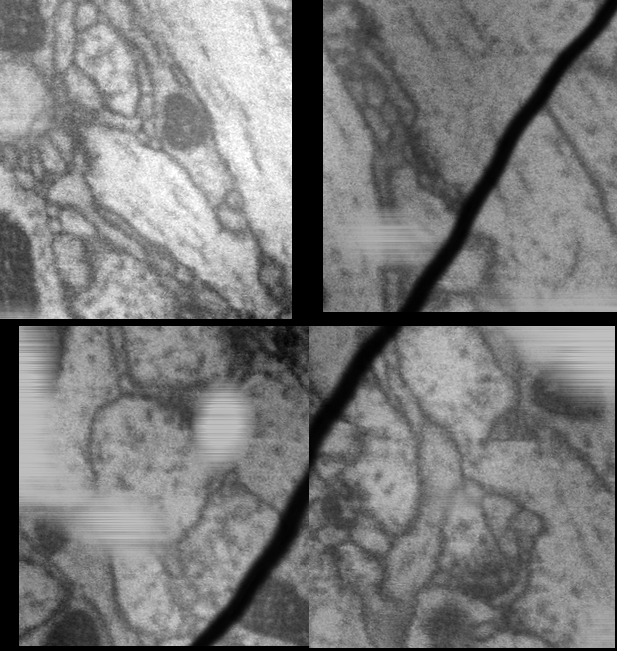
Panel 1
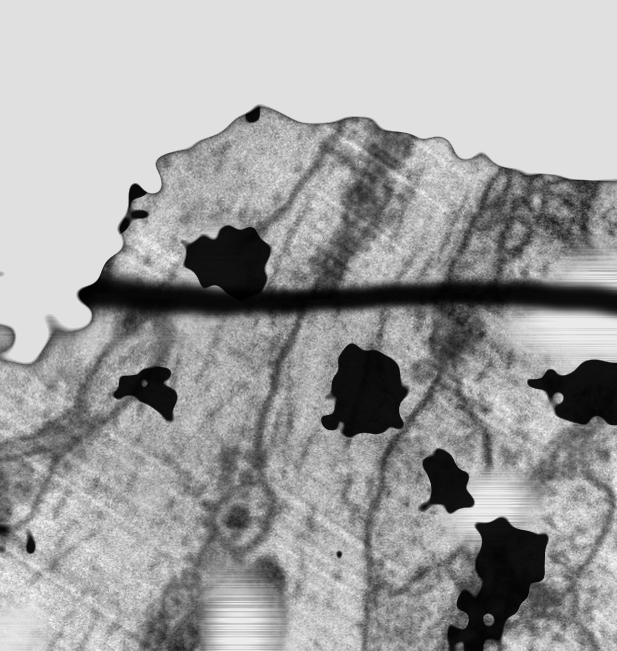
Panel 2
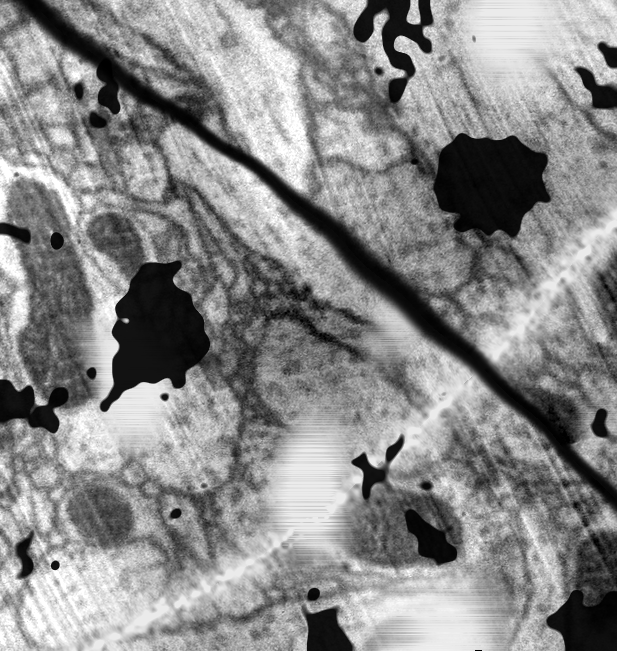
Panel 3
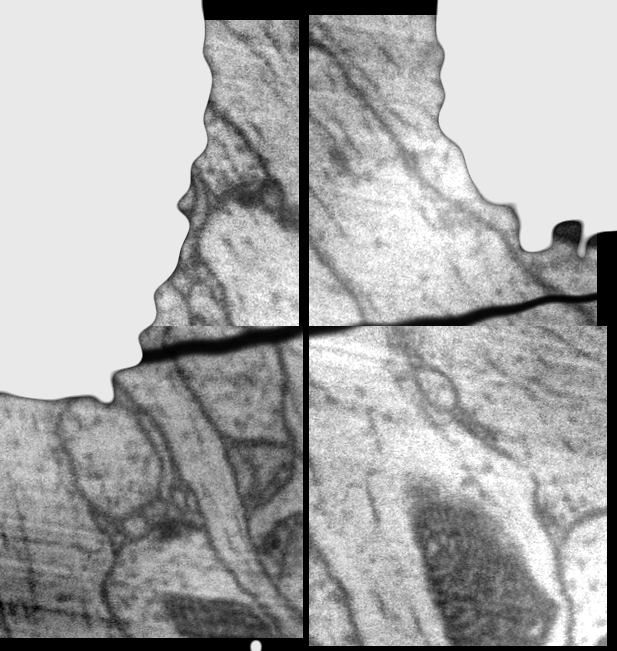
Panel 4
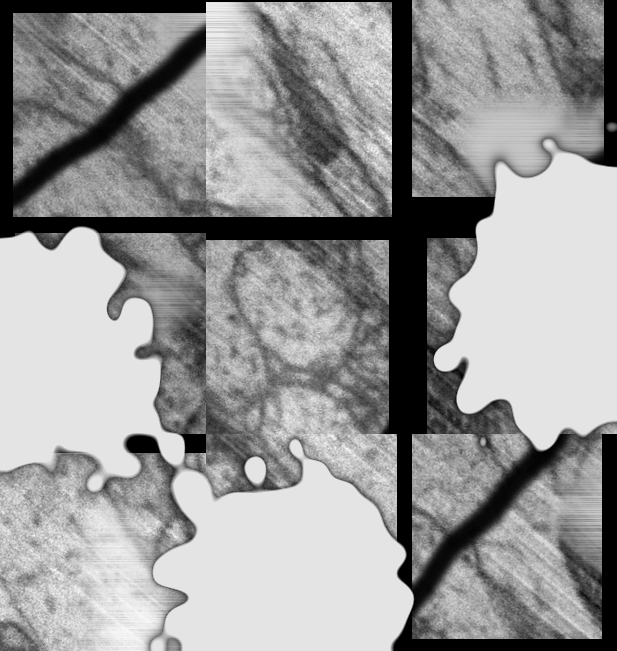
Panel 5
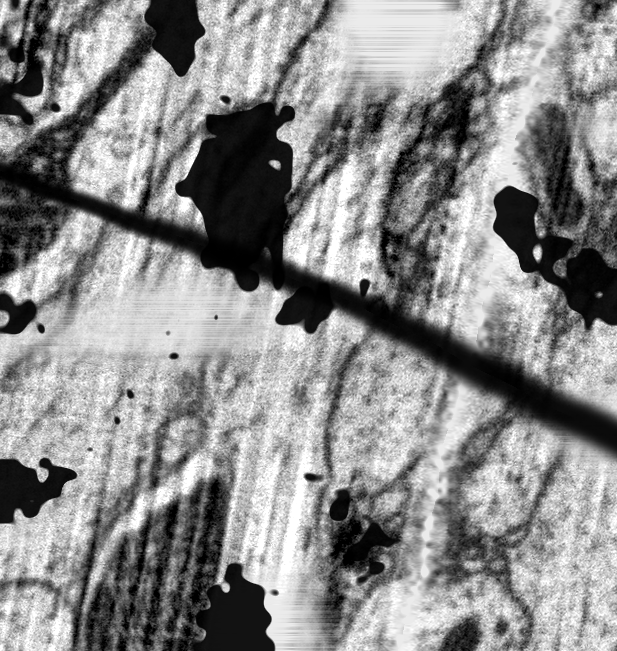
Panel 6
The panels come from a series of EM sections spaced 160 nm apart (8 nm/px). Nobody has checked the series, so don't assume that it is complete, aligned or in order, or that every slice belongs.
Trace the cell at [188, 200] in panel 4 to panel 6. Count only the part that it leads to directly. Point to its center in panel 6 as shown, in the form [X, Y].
[407, 201]

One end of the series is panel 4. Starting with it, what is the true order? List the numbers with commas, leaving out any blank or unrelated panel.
4, 6, 2, 5, 1, 3

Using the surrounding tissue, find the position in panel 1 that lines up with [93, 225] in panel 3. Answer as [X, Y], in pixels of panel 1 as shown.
[51, 238]

